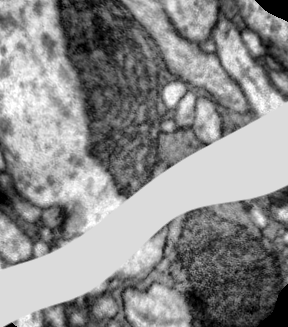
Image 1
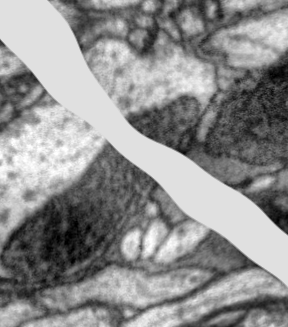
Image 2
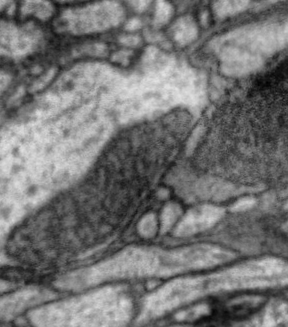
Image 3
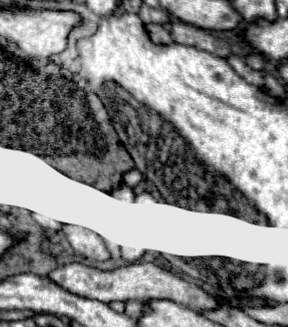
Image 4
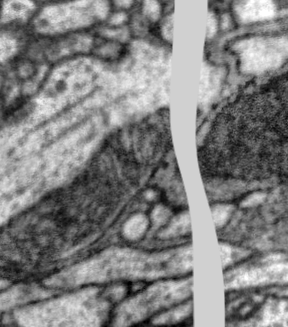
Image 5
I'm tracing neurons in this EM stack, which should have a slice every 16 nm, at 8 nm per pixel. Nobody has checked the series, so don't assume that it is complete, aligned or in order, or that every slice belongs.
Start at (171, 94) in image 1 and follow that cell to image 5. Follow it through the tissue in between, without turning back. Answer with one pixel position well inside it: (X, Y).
(135, 228)

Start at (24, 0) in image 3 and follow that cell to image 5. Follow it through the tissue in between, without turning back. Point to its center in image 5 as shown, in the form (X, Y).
(16, 9)

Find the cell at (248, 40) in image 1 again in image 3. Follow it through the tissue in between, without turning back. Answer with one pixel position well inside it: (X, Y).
(200, 311)

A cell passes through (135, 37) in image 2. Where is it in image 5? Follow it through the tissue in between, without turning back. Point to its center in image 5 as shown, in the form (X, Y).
(108, 51)

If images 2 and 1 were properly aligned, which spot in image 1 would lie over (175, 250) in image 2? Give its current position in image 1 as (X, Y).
(208, 114)

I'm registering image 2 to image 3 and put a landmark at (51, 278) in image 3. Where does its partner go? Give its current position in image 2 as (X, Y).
(41, 293)

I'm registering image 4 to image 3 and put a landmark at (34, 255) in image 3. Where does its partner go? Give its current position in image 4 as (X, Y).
(237, 280)

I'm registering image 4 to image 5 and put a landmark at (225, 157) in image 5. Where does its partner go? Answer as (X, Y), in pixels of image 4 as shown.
(75, 134)

